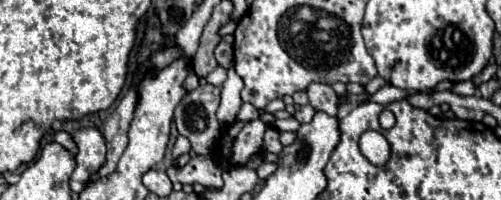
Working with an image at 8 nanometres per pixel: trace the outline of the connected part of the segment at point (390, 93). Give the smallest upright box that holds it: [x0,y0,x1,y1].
[368,85,408,105]

